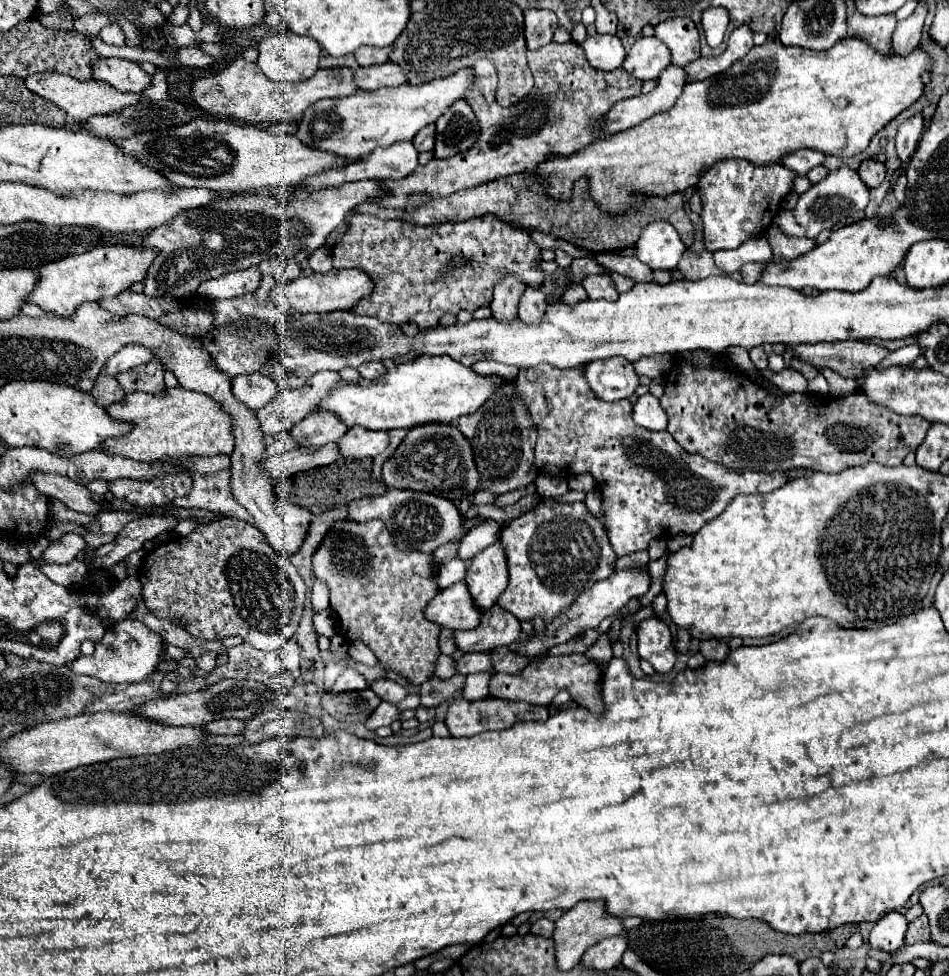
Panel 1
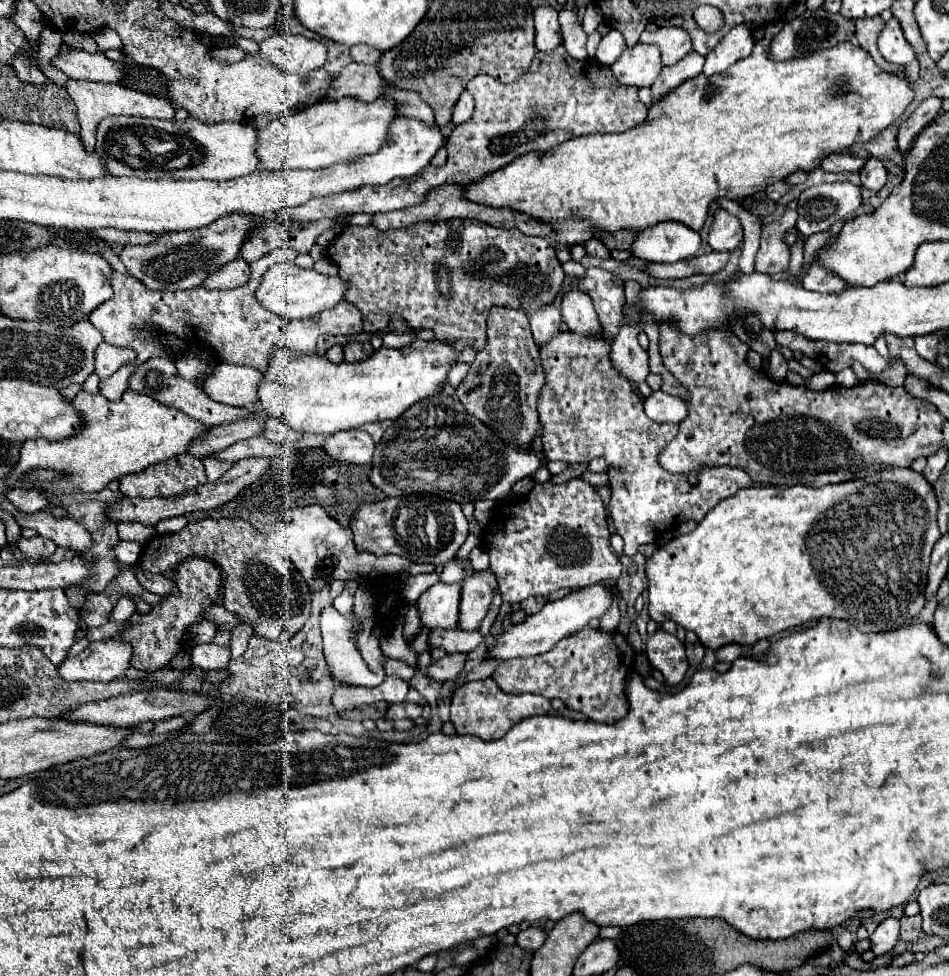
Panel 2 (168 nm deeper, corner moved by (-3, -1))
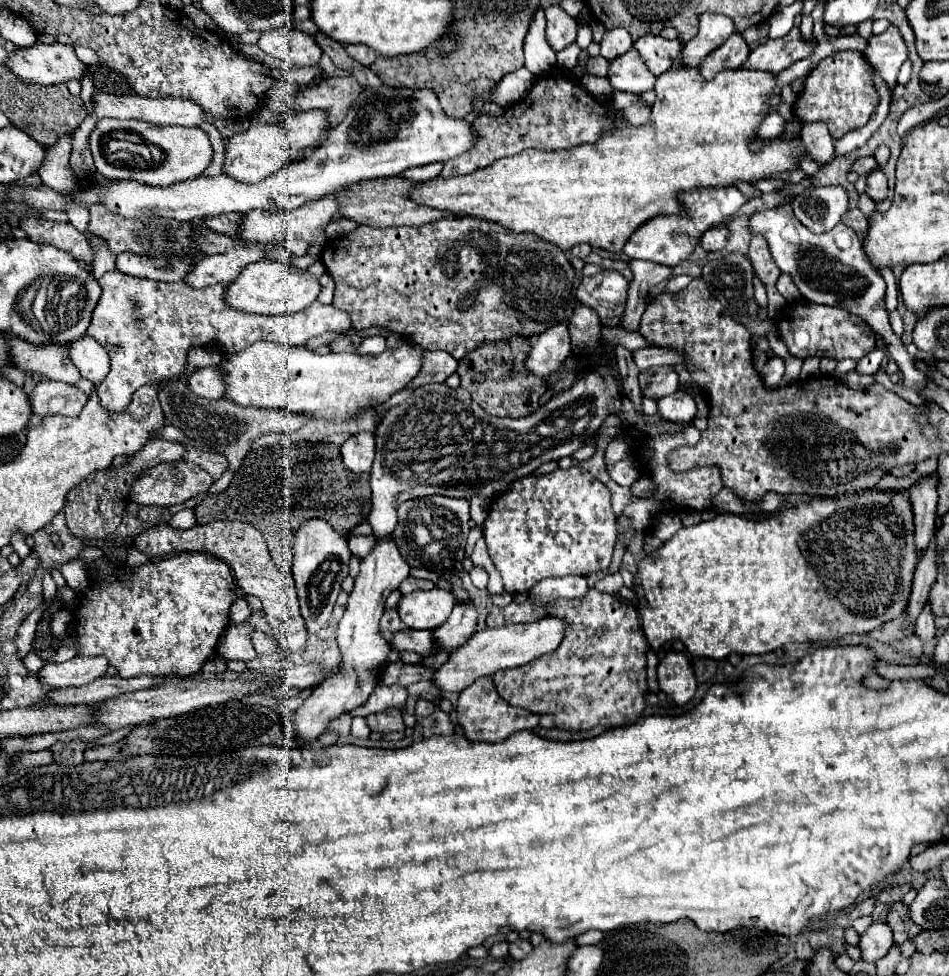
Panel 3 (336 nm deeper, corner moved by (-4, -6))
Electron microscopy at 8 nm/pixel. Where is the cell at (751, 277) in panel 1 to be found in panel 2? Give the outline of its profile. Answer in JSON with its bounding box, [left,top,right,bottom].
[756,210,797,274]

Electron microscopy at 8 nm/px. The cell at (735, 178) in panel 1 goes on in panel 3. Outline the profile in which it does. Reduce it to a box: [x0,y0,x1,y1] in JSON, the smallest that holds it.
[701,225,729,251]

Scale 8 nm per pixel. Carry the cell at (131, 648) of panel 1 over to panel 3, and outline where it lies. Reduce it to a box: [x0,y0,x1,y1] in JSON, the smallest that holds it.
[39,655,109,689]

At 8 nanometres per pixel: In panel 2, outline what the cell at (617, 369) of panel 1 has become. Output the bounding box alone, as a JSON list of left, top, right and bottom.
[612,318,648,382]

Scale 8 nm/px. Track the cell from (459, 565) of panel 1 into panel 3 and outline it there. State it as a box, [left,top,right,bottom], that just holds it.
[399,577,435,595]

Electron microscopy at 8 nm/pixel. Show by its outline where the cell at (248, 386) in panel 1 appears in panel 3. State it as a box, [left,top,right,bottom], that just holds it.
[189,367,227,399]

